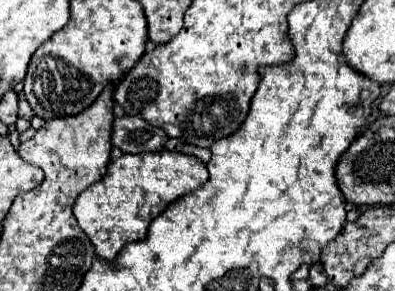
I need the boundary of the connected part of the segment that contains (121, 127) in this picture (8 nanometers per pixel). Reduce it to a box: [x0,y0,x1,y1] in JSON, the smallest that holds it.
[111,116,169,154]

